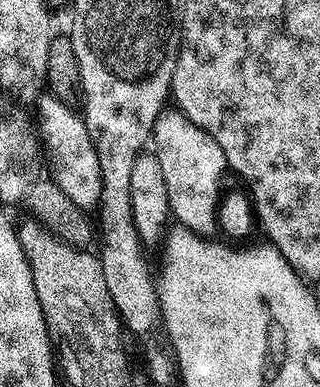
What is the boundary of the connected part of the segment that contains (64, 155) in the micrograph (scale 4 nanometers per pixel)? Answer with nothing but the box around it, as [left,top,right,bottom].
[36,95,102,210]

